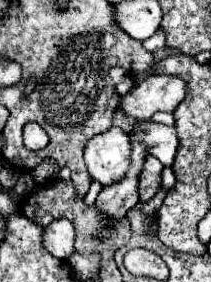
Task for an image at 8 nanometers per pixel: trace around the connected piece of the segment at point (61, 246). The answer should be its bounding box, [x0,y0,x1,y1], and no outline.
[42,219,74,259]

